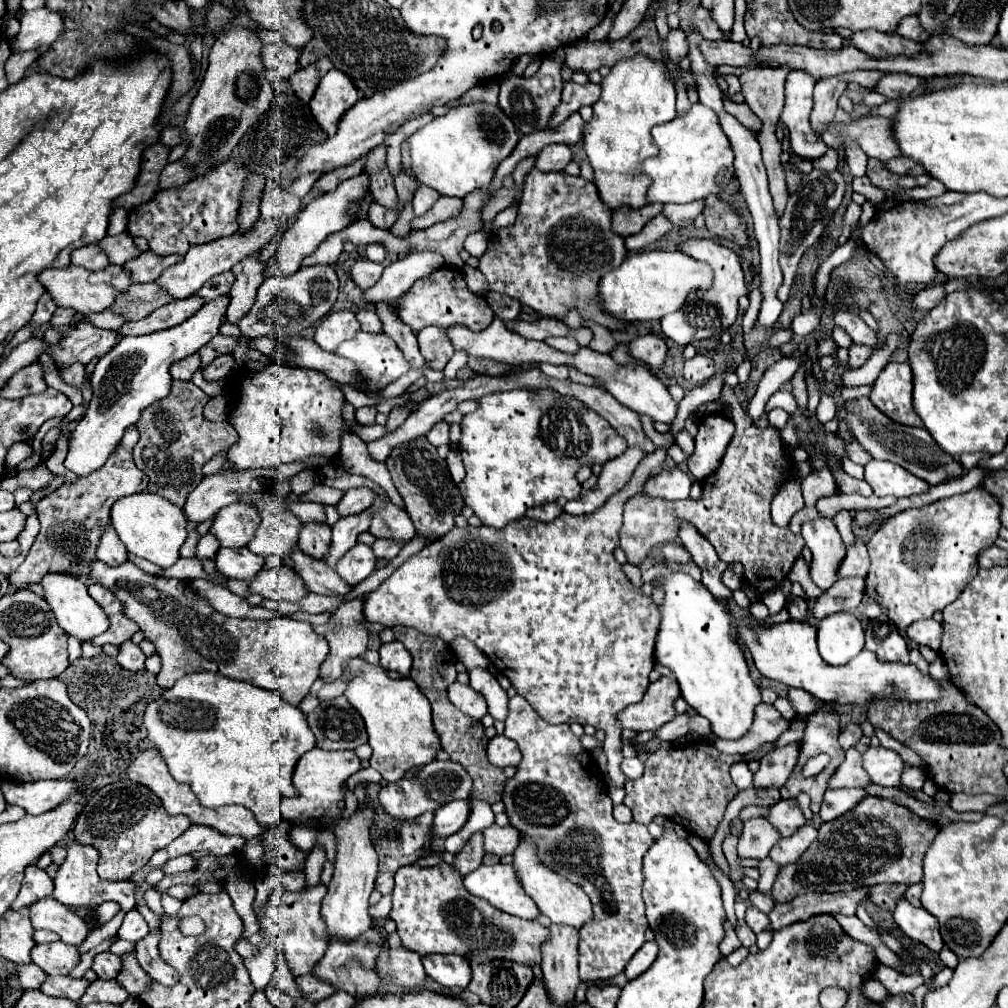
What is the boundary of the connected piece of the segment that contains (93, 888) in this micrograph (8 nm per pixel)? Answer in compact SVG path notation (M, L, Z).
M71 841L71 845L67 845L67 857L65 861L59 865L57 875L55 875L55 891L53 897L67 905L73 907L77 911L85 911L85 909L95 909L97 905L105 903L105 901L117 901L122 910L128 912L135 908L134 889L136 884L128 881L101 881L97 875L97 861L99 861L99 851L93 849L91 845L81 845L77 841Z

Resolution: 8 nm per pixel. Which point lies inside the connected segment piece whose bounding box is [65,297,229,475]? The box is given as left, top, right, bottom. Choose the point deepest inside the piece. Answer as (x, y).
(135, 372)

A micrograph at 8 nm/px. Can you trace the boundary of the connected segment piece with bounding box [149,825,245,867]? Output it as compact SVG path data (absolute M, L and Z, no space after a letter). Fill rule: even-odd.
M191 825L183 835L171 841L165 849L155 851L155 855L149 859L149 865L161 867L167 859L173 859L177 855L189 855L195 851L205 851L213 855L229 855L229 853L241 851L243 845L245 845L243 837L223 835L217 829L203 827L203 825Z

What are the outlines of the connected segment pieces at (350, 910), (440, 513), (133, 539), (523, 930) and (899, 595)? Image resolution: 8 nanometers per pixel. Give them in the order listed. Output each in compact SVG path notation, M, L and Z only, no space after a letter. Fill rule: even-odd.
M365 803L365 807L357 811L351 819L341 819L335 827L335 835L339 839L337 861L333 879L327 885L329 891L321 905L321 917L327 925L327 943L353 943L373 927L373 917L369 915L369 895L375 889L379 857L369 839L369 823L373 823L373 807Z
M421 437L413 443L407 443L405 447L397 447L397 451L389 455L385 465L391 473L393 485L403 497L405 509L411 515L417 533L429 541L437 541L447 535L455 527L455 515L461 513L465 503L459 493L459 487L449 475L445 459L437 455L437 449L425 437Z
M135 493L121 497L111 507L111 525L129 553L159 567L169 567L179 559L179 547L187 539L187 519L183 511L157 493Z
M439 863L435 867L417 867L407 865L395 873L395 891L393 891L393 909L389 915L397 923L397 933L405 949L427 957L433 953L455 953L469 961L489 961L489 959L515 959L517 963L533 965L541 961L539 947L549 935L549 929L539 925L537 921L517 919L513 915L505 915L497 911L493 905L485 903L485 899L477 899L463 887L461 875L457 875L447 863Z
M975 487L969 493L953 495L923 509L905 509L891 519L883 521L883 525L869 539L867 549L871 557L871 567L867 573L867 591L865 595L879 603L885 611L889 611L889 619L897 625L899 631L905 631L911 623L919 619L933 617L935 611L941 611L949 603L953 603L961 591L975 579L977 575L977 551L981 547L993 545L999 533L999 513L997 501L983 487Z

